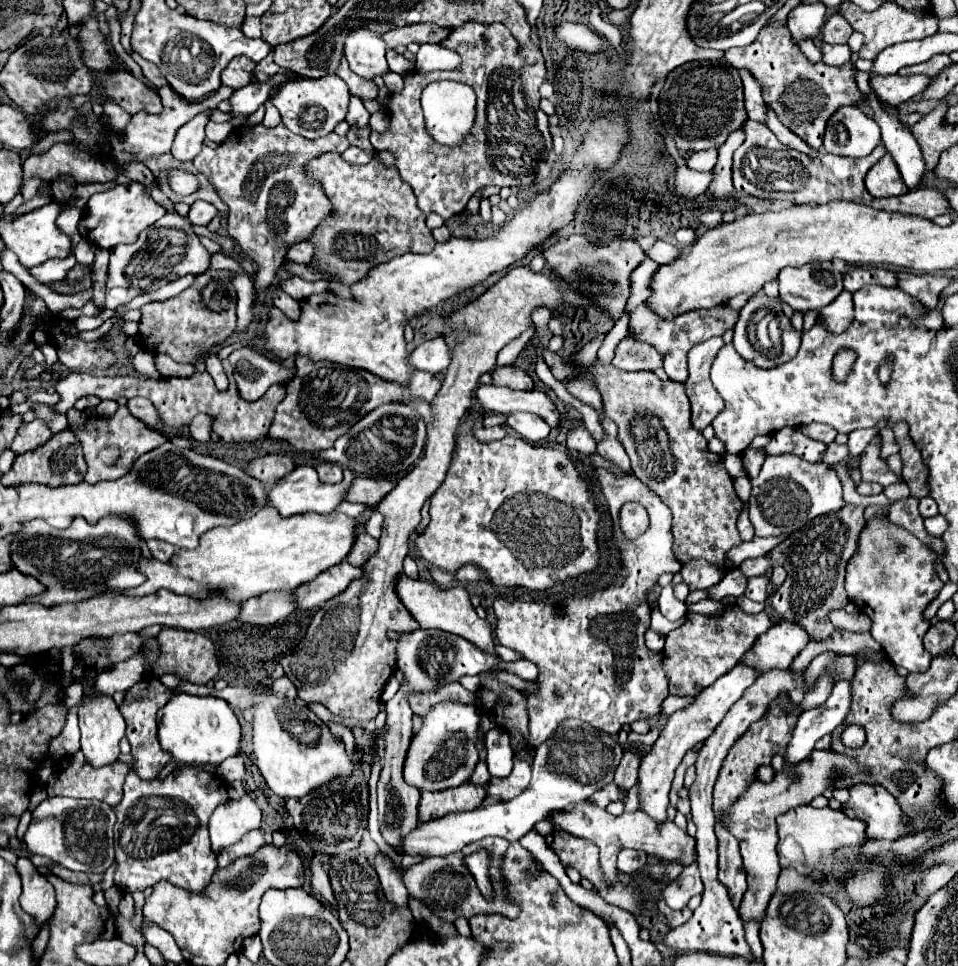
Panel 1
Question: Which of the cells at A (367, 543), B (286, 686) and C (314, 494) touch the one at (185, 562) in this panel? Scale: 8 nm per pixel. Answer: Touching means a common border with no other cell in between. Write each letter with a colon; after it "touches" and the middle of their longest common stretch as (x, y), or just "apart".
A: touches (352, 547)
B: apart
C: touches (299, 513)

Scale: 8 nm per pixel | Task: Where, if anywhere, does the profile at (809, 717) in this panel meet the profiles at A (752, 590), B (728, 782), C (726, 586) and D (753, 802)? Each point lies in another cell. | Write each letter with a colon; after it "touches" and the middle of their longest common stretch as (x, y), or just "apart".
A: apart
B: touches (791, 732)
C: apart
D: touches (800, 761)

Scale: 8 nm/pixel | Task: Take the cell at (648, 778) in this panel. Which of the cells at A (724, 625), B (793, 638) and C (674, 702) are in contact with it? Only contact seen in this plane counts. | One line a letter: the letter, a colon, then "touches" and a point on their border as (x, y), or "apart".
A: touches (718, 678)
B: touches (751, 666)
C: touches (683, 708)

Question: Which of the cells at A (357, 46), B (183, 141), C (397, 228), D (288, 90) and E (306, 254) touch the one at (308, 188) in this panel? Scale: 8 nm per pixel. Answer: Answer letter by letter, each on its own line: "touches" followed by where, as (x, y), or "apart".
A: apart
B: touches (198, 153)
C: touches (320, 186)
D: touches (303, 135)
E: touches (293, 244)

